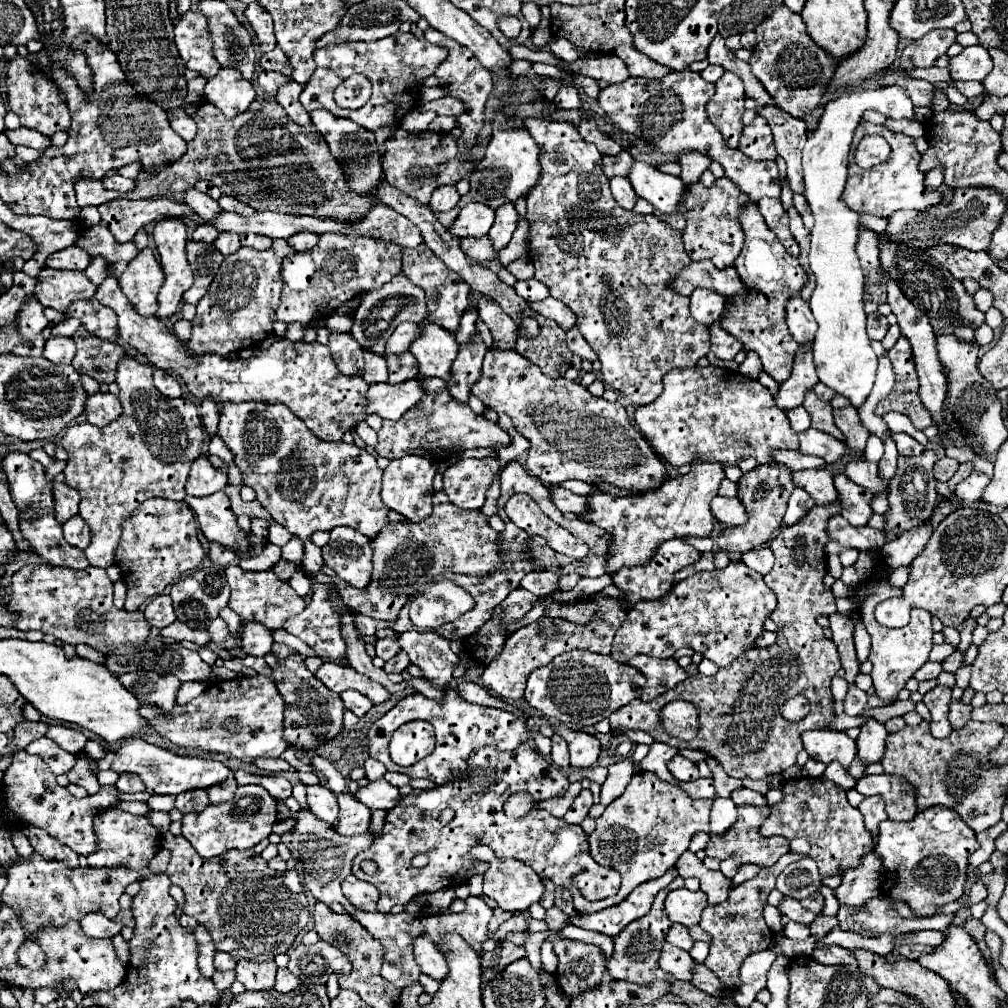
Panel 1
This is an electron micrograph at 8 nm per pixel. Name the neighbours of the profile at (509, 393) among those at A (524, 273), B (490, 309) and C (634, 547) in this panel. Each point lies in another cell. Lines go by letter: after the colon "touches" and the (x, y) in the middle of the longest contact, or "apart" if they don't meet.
A: apart
B: touches (503, 349)
C: touches (649, 491)

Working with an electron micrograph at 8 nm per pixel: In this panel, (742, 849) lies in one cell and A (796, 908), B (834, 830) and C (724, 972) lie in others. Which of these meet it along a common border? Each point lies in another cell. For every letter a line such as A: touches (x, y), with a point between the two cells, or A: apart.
A: apart
B: touches (774, 835)
C: touches (776, 861)

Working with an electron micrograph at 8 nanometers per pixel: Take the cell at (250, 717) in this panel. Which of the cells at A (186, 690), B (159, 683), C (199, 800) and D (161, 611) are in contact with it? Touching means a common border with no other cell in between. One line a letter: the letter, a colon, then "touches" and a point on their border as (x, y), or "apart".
A: touches (192, 699)
B: touches (152, 704)
C: apart
D: apart

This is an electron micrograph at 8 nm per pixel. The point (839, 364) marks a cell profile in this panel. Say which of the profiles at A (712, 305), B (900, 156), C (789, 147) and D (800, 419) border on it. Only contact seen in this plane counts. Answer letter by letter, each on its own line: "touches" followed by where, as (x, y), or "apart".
A: apart
B: touches (843, 190)
C: touches (801, 163)
D: apart

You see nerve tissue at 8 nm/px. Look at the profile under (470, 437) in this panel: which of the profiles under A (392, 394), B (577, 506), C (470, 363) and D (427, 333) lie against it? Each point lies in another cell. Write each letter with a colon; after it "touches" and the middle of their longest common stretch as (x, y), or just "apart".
A: touches (412, 405)
B: apart
C: touches (453, 397)
D: touches (437, 377)

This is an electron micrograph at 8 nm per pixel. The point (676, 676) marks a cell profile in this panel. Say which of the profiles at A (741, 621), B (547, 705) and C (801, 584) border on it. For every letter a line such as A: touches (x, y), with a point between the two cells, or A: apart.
A: touches (650, 656)
B: touches (642, 676)
C: touches (665, 691)

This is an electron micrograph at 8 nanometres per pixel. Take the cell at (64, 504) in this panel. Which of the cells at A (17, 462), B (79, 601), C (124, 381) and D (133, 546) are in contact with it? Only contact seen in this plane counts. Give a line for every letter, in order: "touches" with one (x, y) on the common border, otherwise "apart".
A: touches (53, 505)
B: apart
C: touches (74, 490)
D: apart

